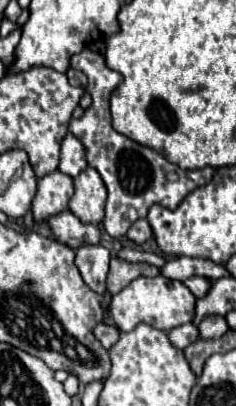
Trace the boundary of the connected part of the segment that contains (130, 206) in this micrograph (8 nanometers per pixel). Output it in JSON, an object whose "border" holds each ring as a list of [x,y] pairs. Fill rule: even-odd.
{"border":[[[82,50],[80,54],[70,58],[70,66],[82,70],[88,76],[86,90],[92,96],[92,106],[84,112],[84,116],[80,120],[70,122],[70,132],[84,144],[88,166],[98,170],[98,174],[102,176],[102,180],[106,184],[108,200],[106,200],[104,228],[112,238],[124,236],[136,220],[146,218],[150,206],[160,204],[168,210],[176,210],[178,204],[192,190],[206,184],[202,170],[182,170],[180,166],[168,162],[156,150],[136,144],[128,136],[124,136],[112,128],[110,96],[112,96],[114,88],[120,84],[122,76],[106,66],[102,54],[92,52],[92,50]]]}

